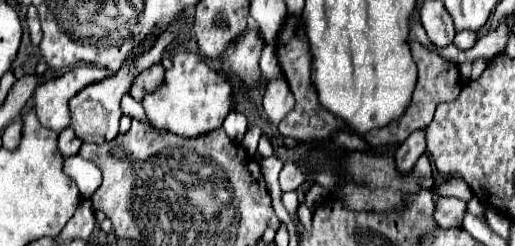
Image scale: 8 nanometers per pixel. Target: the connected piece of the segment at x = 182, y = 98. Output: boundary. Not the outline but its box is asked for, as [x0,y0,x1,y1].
[141,53,231,137]

